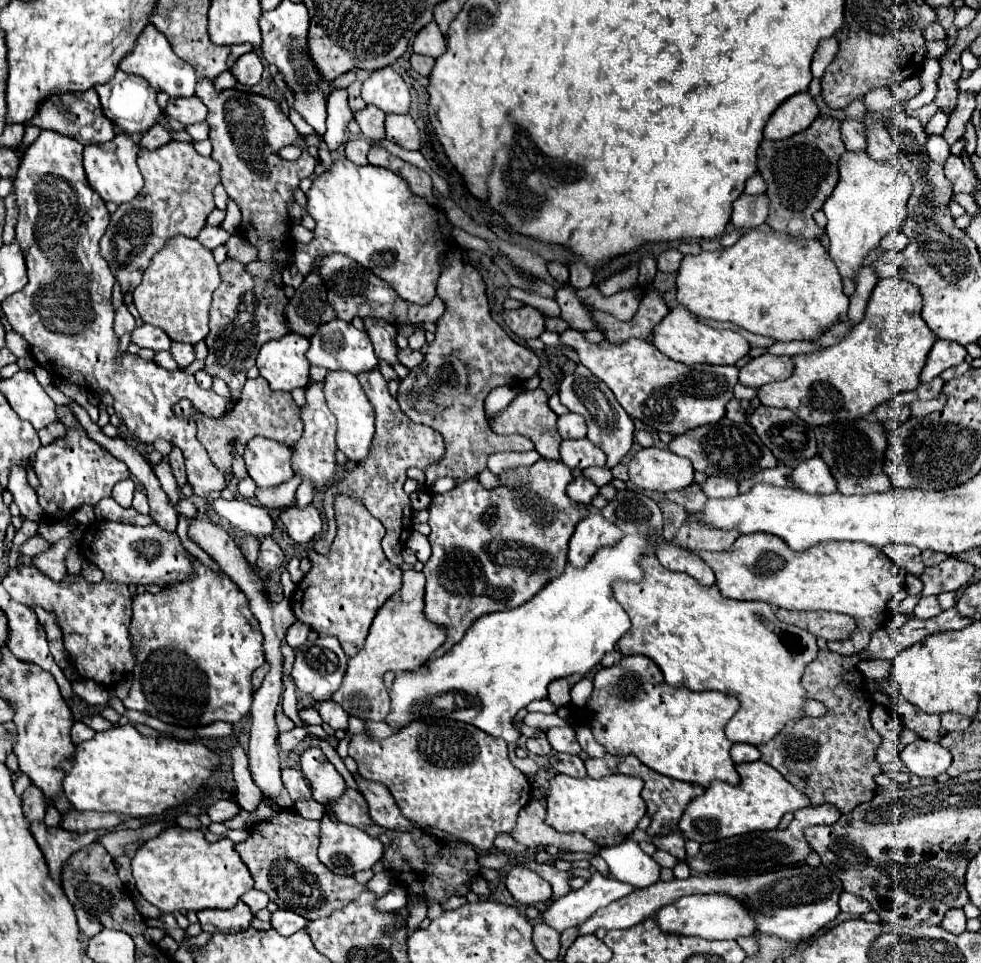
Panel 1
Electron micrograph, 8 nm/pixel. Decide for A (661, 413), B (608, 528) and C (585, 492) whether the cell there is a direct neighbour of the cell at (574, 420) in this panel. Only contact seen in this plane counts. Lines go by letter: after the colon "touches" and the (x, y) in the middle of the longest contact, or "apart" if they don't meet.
A: apart
B: apart
C: apart

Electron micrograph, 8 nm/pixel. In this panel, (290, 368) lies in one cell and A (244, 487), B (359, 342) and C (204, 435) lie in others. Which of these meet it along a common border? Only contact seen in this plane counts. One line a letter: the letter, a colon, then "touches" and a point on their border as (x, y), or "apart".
A: apart
B: touches (306, 352)
C: touches (270, 386)

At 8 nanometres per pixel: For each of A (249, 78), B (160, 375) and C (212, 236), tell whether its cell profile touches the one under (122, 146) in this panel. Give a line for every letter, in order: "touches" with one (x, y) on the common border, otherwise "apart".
A: apart
B: touches (88, 180)
C: apart

